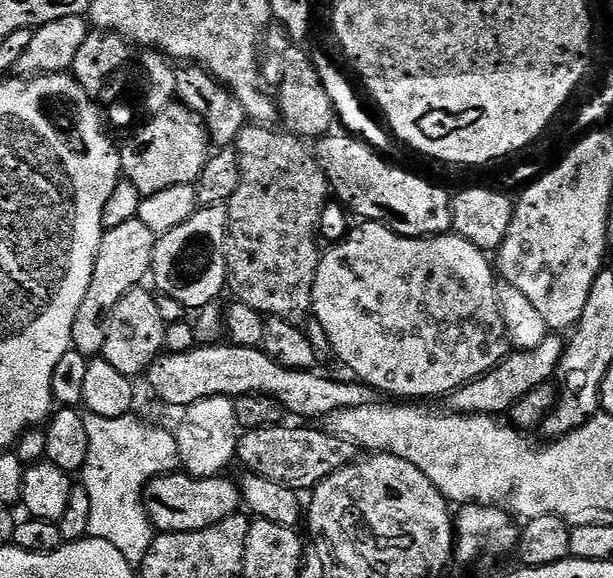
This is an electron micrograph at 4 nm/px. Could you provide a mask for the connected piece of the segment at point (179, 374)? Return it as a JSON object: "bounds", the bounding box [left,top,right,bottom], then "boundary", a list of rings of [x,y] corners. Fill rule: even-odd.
{"bounds":[148,342,375,418],"boundary":[[[219,342],[209,346],[196,346],[190,352],[163,354],[151,366],[148,379],[150,388],[166,404],[185,410],[204,398],[213,396],[270,396],[294,416],[325,418],[333,412],[373,404],[375,389],[361,383],[345,384],[342,380],[329,380],[317,376],[317,371],[302,371],[280,365],[261,347],[240,348],[237,344]]]}

